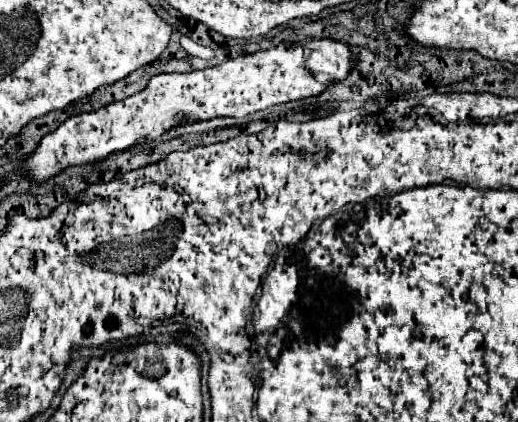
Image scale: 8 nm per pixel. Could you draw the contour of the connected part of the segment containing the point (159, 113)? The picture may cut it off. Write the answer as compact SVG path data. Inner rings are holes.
M321 39L321 41L307 41L307 43L279 43L267 51L257 51L253 55L237 57L231 61L225 61L221 65L193 71L193 73L161 73L155 75L143 91L139 91L133 97L127 97L123 101L115 101L107 107L101 107L93 113L83 113L69 117L59 129L45 135L33 155L29 155L23 163L23 169L29 173L33 181L45 181L53 175L57 175L61 169L71 165L83 165L93 163L99 159L105 159L109 153L129 147L141 137L157 137L163 131L171 129L173 125L179 125L183 121L207 121L213 117L247 117L251 113L257 113L261 109L295 101L295 99L309 99L317 97L329 83L341 81L347 77L347 73L353 67L355 57L347 49L343 41L335 39Z

